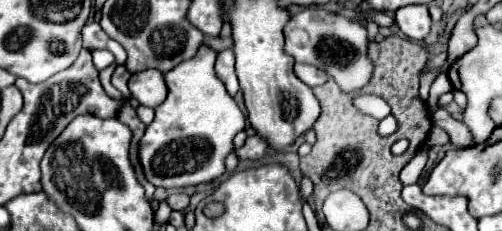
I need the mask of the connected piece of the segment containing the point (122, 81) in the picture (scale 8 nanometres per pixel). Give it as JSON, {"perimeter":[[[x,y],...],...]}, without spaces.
{"perimeter":[[[118,65],[116,69],[114,69],[114,75],[112,75],[112,85],[126,97],[126,99],[130,99],[130,91],[128,91],[128,79],[130,79],[130,71],[124,67],[124,65]]]}

